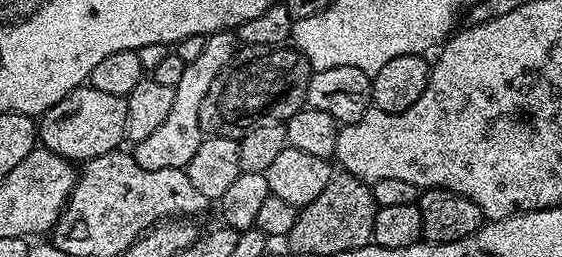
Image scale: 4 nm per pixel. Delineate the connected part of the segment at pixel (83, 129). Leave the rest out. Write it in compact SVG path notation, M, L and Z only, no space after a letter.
M88 83L72 89L55 107L39 117L39 141L44 148L68 161L84 163L99 155L118 152L126 140L127 103L124 97L99 91Z

